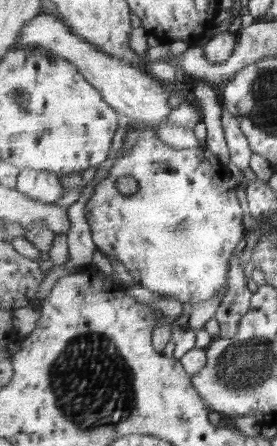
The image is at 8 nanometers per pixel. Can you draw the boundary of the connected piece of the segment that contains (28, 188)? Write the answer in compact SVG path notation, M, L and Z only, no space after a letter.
M23 168L20 171L17 189L19 192L45 203L63 200L63 196L67 196L68 191L55 173L38 173L29 168Z

